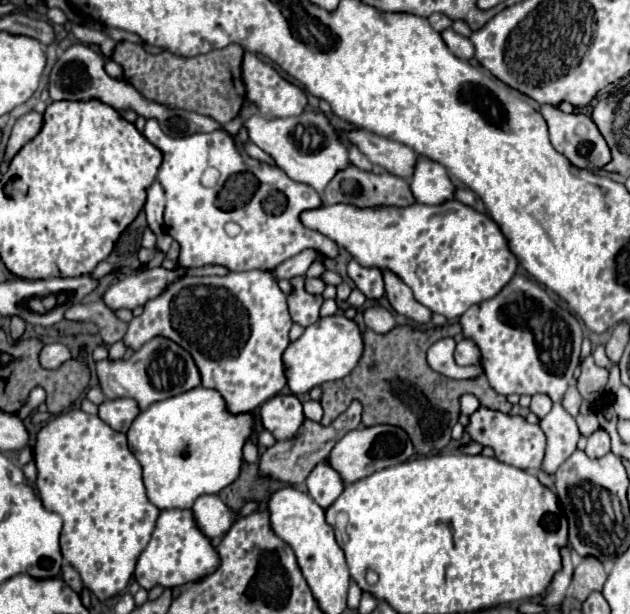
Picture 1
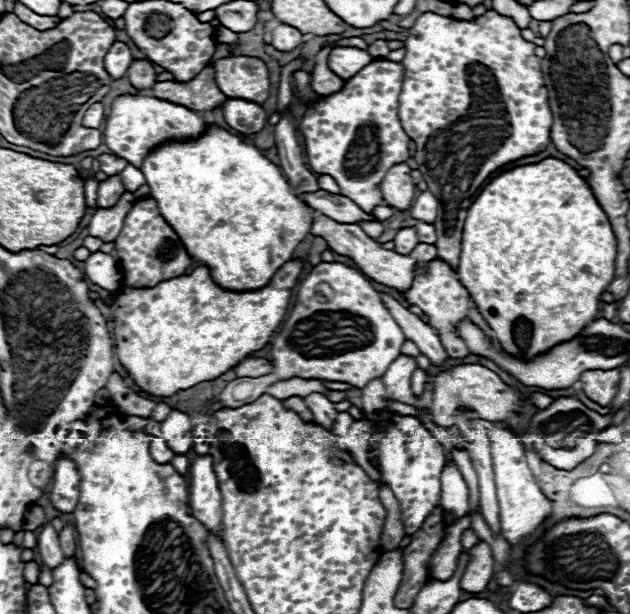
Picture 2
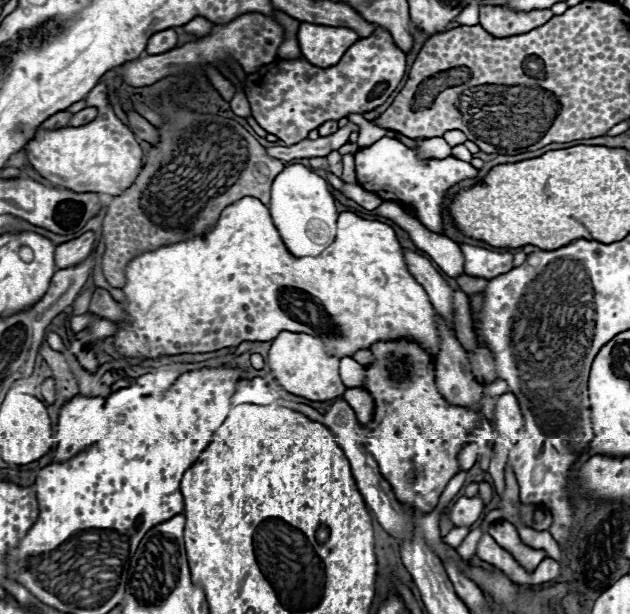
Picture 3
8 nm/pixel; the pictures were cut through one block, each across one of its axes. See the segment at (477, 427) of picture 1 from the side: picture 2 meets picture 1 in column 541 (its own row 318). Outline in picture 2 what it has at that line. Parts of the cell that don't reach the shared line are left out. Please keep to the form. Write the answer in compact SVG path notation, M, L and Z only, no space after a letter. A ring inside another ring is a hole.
M494 10L474 20L456 20L438 16L434 12L426 12L408 30L404 46L406 56L402 64L406 66L406 74L398 98L398 114L404 132L416 144L418 170L422 172L422 178L428 182L428 190L440 202L434 226L438 234L436 248L438 256L442 258L434 258L432 262L428 262L424 272L414 274L412 286L404 292L404 300L428 314L428 324L434 330L438 330L438 334L448 334L448 330L456 330L456 326L464 318L468 318L470 310L468 292L460 286L458 274L454 270L458 266L462 230L468 218L468 206L472 204L474 192L484 184L484 180L492 172L496 172L504 164L516 162L526 156L534 156L548 146L552 110L548 104L548 90L544 86L540 70L540 58L534 56L534 44L526 42L520 36L520 28L510 18L500 16Z

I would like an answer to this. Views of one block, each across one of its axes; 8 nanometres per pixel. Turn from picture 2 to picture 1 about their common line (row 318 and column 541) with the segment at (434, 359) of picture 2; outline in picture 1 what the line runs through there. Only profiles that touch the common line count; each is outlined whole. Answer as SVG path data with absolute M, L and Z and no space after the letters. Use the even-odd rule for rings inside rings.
M536 394L536 396L532 398L530 412L534 412L534 414L538 416L538 420L542 420L542 418L550 412L550 408L552 408L552 400L548 400L548 396L540 396L540 394Z

